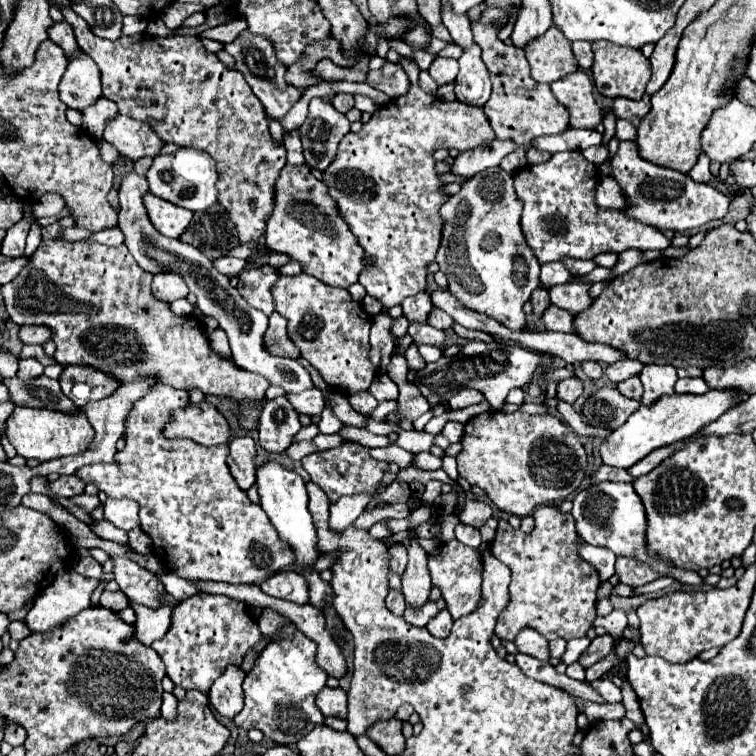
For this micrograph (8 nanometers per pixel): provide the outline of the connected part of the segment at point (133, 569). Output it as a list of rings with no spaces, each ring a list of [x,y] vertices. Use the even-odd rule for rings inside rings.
[[[112,556],[114,560],[114,580],[120,590],[136,604],[144,604],[148,608],[164,606],[164,598],[168,596],[164,584],[158,574],[138,566],[136,562],[124,556]]]

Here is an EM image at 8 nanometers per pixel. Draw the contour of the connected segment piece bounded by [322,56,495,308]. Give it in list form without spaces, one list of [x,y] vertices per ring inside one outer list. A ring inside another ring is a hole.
[[[400,56],[398,64],[406,70],[410,78],[410,92],[378,108],[360,132],[348,132],[338,146],[338,156],[322,174],[322,182],[328,186],[328,194],[336,200],[340,216],[346,220],[350,232],[356,236],[358,244],[370,260],[370,264],[362,270],[358,282],[366,288],[366,292],[372,298],[380,300],[384,308],[402,304],[404,298],[426,290],[426,266],[434,260],[440,244],[442,218],[438,216],[438,210],[448,198],[446,194],[442,194],[442,184],[436,178],[432,158],[434,150],[470,150],[482,144],[490,144],[490,140],[495,139],[492,124],[488,116],[484,116],[484,108],[470,106],[460,100],[442,102],[436,96],[422,92],[418,86],[420,68],[414,62],[414,58]]]

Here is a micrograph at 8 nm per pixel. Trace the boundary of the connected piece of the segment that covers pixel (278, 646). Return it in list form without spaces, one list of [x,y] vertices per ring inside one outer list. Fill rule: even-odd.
[[[302,632],[294,634],[294,640],[270,642],[258,656],[254,668],[244,678],[244,708],[234,716],[236,726],[260,730],[276,744],[292,746],[310,732],[312,724],[324,724],[322,712],[318,712],[316,695],[326,686],[328,675],[314,662],[316,644]]]

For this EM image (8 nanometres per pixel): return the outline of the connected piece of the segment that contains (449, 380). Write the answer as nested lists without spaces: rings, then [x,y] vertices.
[[[472,340],[472,342],[464,344],[460,354],[456,354],[452,358],[444,356],[434,364],[426,364],[416,376],[416,386],[420,388],[422,396],[428,398],[432,408],[436,404],[440,404],[440,400],[452,398],[462,388],[480,390],[486,396],[486,400],[492,404],[492,408],[500,408],[510,390],[524,388],[526,384],[530,384],[536,368],[550,366],[552,360],[554,360],[554,356],[550,356],[550,354],[538,354],[538,352],[526,350],[526,348],[510,344],[510,342],[484,344],[484,342]]]

